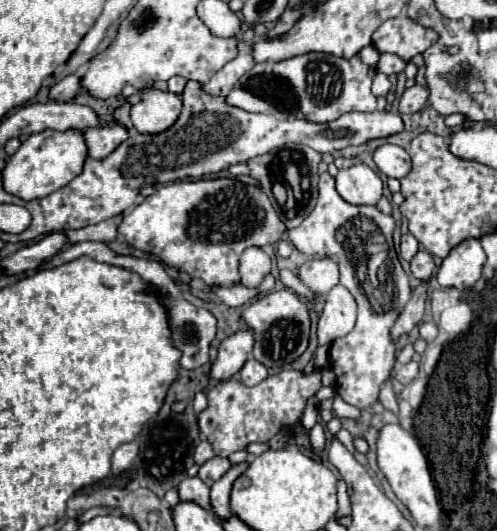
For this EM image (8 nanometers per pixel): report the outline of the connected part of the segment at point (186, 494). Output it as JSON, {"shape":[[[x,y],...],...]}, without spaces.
{"shape":[[[186,477],[184,481],[180,481],[178,497],[180,497],[180,501],[192,501],[212,513],[210,489],[206,487],[206,483],[200,477]]]}

